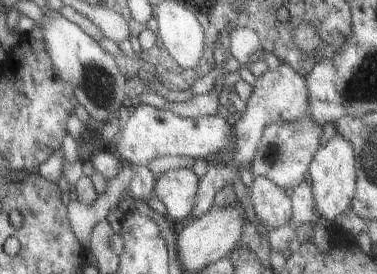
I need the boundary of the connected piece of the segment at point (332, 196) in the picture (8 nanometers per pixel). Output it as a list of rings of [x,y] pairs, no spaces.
[[[337,133],[333,134],[313,153],[308,164],[307,174],[311,179],[310,189],[315,214],[328,224],[336,222],[339,219],[339,214],[350,205],[354,194],[355,155],[351,144],[343,136],[339,136]]]

